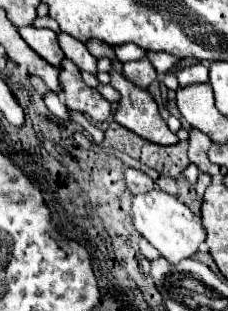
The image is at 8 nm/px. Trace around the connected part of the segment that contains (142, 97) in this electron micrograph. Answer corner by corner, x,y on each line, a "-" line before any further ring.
110,71
110,75
112,75
110,85
120,93
120,101
114,111
114,121
150,143
156,145
178,143
176,133
172,133
164,123
152,95
114,71

